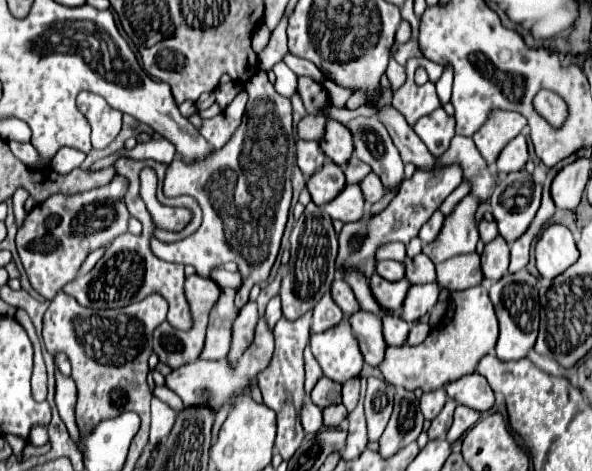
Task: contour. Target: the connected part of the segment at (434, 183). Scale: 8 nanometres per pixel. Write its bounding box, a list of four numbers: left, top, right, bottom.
[337,157,461,279]

